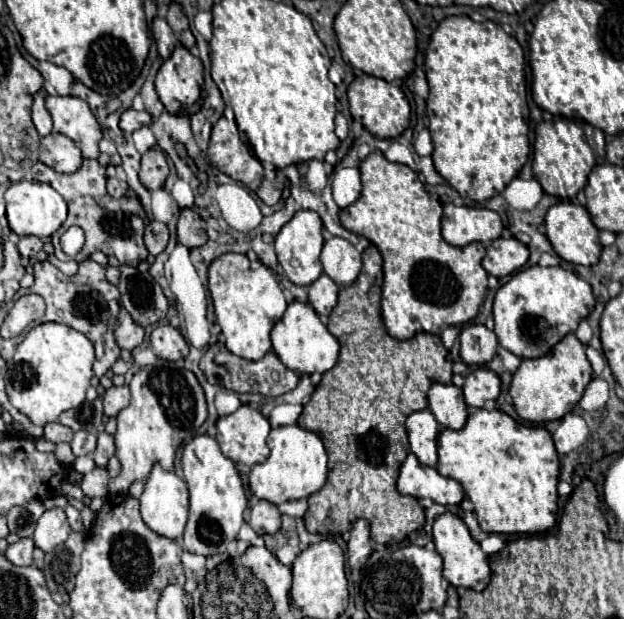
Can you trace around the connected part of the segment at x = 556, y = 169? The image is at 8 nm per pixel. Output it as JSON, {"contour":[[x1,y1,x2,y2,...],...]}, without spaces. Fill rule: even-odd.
{"contour":[[565,117,553,121,541,121,535,127,533,143,533,173,541,183,543,191,561,199,575,199,575,195,585,187,587,175,595,165,605,161,605,135,601,129]]}

